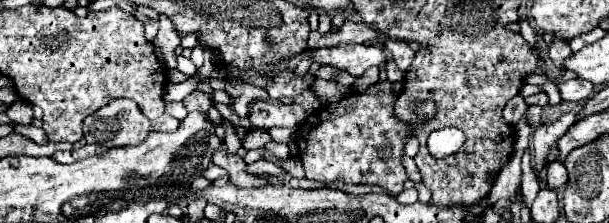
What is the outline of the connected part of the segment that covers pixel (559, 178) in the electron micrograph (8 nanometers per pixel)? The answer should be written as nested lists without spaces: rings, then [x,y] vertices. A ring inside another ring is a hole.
[[[562,161],[548,163],[546,169],[548,169],[548,181],[546,181],[546,187],[550,187],[550,189],[560,189],[562,185],[568,183],[568,171],[566,171],[566,167],[562,165]]]

